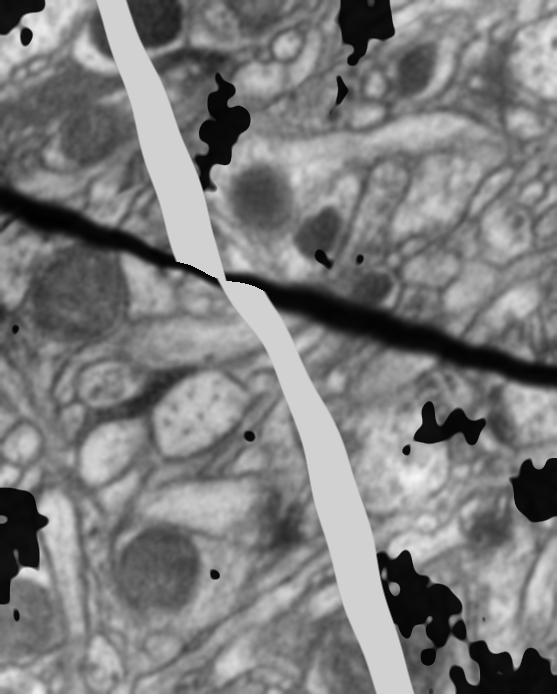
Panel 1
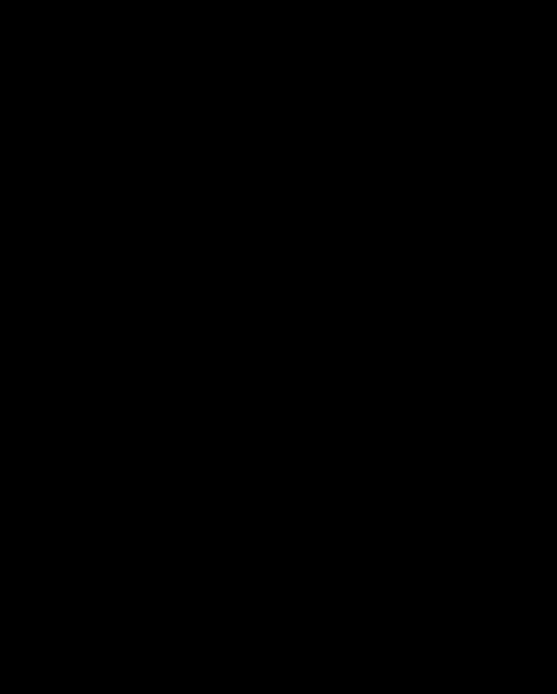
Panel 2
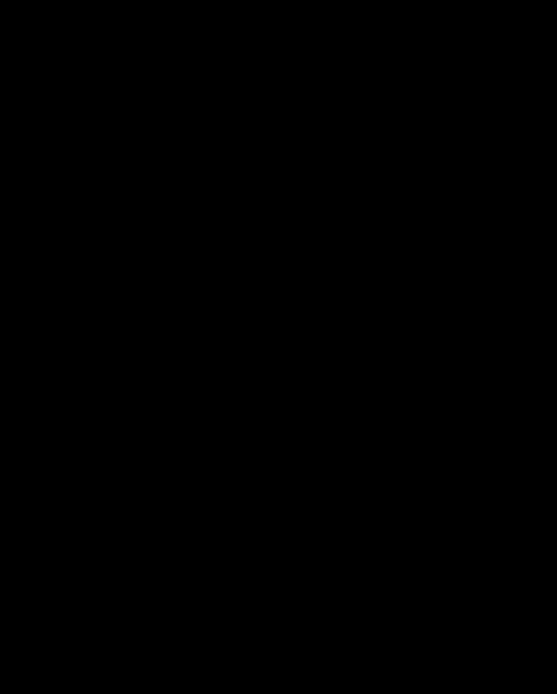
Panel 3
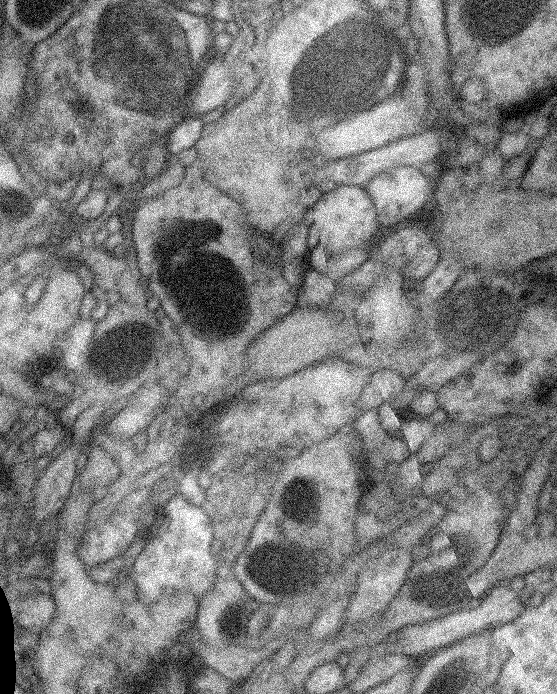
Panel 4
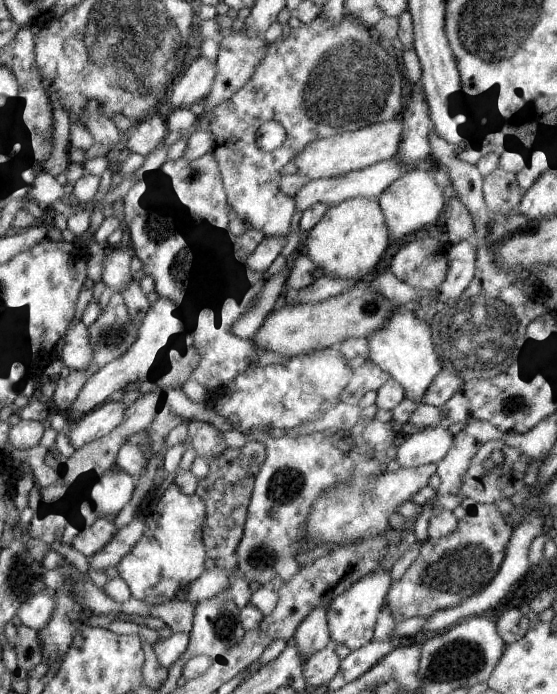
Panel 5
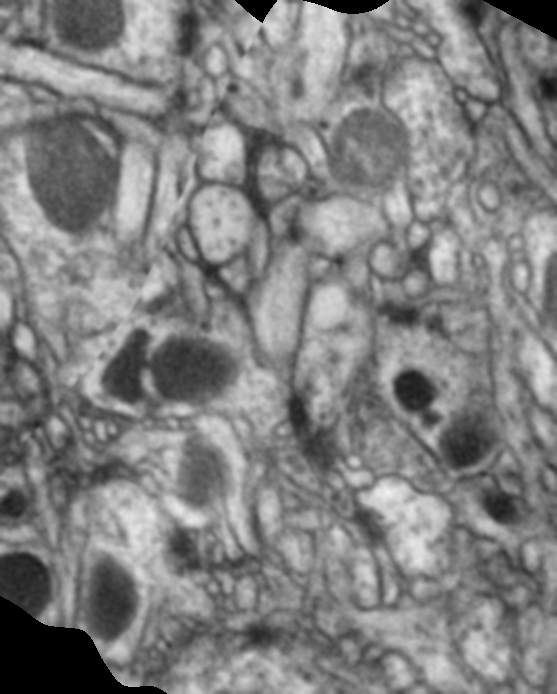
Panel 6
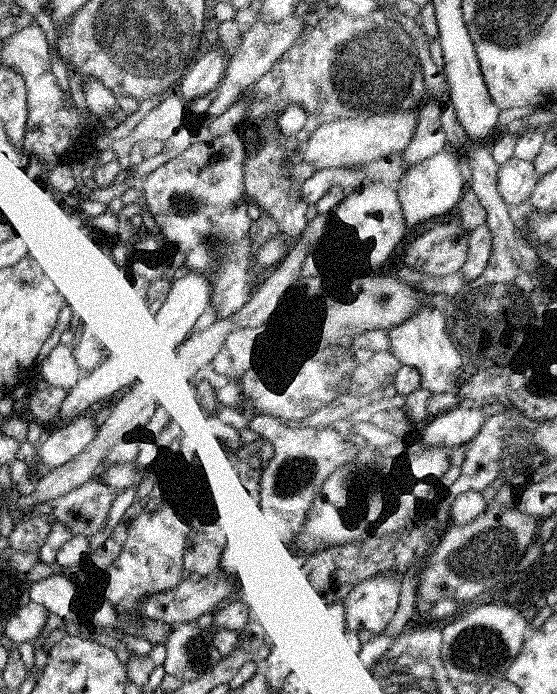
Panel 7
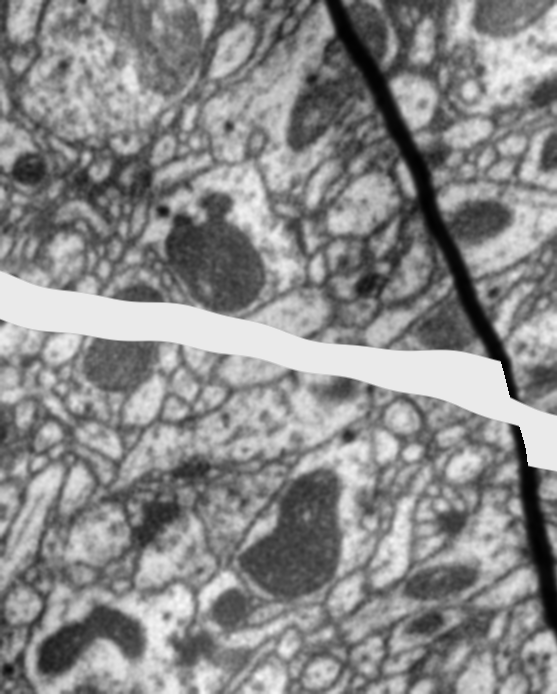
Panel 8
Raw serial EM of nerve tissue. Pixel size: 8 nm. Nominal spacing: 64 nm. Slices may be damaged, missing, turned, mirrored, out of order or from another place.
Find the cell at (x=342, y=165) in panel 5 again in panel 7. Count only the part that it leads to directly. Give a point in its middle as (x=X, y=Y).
(x=350, y=143)

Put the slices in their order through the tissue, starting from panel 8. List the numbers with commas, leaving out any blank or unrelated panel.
8, 4, 6, 5, 7, 1

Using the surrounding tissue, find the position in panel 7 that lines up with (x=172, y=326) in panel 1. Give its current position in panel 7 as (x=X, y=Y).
(x=397, y=316)

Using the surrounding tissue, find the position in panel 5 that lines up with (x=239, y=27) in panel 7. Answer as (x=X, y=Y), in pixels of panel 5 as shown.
(x=218, y=42)

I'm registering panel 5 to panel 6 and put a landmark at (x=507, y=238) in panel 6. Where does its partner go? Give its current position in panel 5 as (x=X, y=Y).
(x=467, y=497)

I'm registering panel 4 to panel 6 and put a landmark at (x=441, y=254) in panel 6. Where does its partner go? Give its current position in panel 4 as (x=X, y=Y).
(x=416, y=432)

